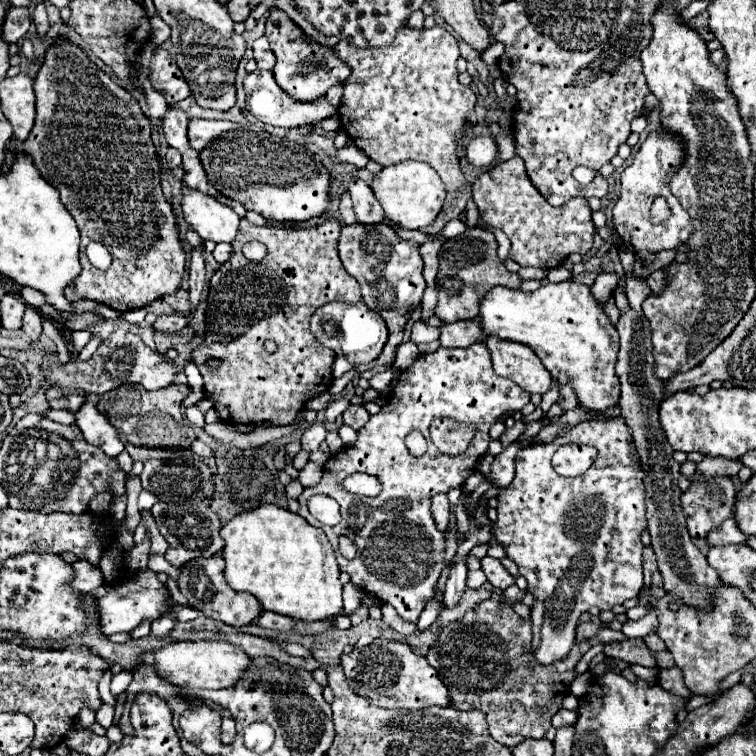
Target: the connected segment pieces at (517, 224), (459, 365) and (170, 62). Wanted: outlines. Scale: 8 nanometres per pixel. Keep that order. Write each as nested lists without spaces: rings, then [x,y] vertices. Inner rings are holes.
[[[518,156],[478,176],[474,182],[474,200],[480,218],[510,238],[510,258],[520,266],[550,270],[560,266],[570,254],[586,254],[592,248],[596,228],[588,202],[584,198],[572,198],[558,208],[550,206],[534,184],[530,184],[524,162]]]
[[[476,342],[468,348],[438,348],[432,354],[422,354],[422,356],[418,356],[418,360],[408,370],[404,370],[400,374],[400,382],[394,386],[388,404],[382,406],[382,410],[378,414],[370,416],[368,424],[358,432],[356,444],[348,446],[348,448],[342,448],[332,458],[328,458],[328,462],[322,466],[324,474],[322,474],[320,482],[316,486],[304,488],[304,492],[298,498],[298,502],[300,502],[298,514],[308,524],[318,526],[318,528],[324,530],[330,544],[334,546],[340,570],[350,576],[352,584],[364,588],[374,598],[378,598],[386,604],[392,604],[400,618],[404,618],[408,622],[418,622],[418,616],[420,616],[424,604],[434,594],[434,586],[436,586],[436,582],[440,578],[440,572],[444,568],[444,534],[436,528],[436,524],[432,520],[430,498],[434,494],[448,492],[450,488],[460,488],[466,482],[466,478],[476,470],[478,458],[486,454],[488,444],[490,444],[488,432],[490,432],[492,424],[496,424],[498,420],[502,420],[508,414],[520,412],[522,406],[528,404],[528,402],[530,402],[530,394],[526,390],[522,390],[518,384],[514,384],[508,378],[500,378],[492,370],[490,352],[488,352],[484,342]],[[438,416],[446,416],[446,418],[452,418],[456,422],[466,422],[466,424],[476,424],[478,426],[478,432],[476,432],[476,436],[470,442],[466,452],[462,452],[458,456],[448,456],[448,454],[442,454],[434,444],[430,444],[428,426]],[[412,430],[420,430],[428,440],[428,452],[420,458],[410,456],[410,452],[404,444],[404,438]],[[354,472],[364,472],[364,474],[376,476],[380,480],[382,492],[378,494],[378,498],[350,494],[350,492],[344,492],[338,486],[338,482],[342,482],[344,478],[348,478]],[[312,494],[326,494],[326,496],[334,498],[340,504],[342,520],[336,526],[324,526],[324,524],[320,526],[320,522],[310,516],[306,500]],[[340,536],[348,536],[356,544],[356,558],[354,560],[346,560],[340,554],[340,550],[338,550],[338,538]]]
[[[156,48],[152,62],[150,62],[150,82],[154,84],[156,90],[160,90],[166,98],[166,102],[172,106],[184,98],[190,96],[188,84],[182,78],[180,68],[176,66],[176,60],[168,54],[166,48]]]

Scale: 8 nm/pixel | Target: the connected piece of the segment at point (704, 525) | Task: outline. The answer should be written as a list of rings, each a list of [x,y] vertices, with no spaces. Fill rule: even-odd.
[[[714,476],[710,480],[700,478],[690,484],[690,490],[682,494],[682,508],[688,518],[688,532],[694,540],[706,538],[706,534],[718,528],[732,516],[736,502],[736,490],[730,478]]]

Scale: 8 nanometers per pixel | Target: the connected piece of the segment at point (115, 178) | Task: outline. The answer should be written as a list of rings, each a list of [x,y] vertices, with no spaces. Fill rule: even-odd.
[[[58,40],[46,52],[46,60],[34,80],[34,92],[36,122],[22,150],[32,158],[40,176],[48,184],[56,186],[62,204],[72,214],[82,234],[82,274],[64,290],[66,298],[70,302],[94,300],[118,312],[128,312],[134,308],[146,308],[154,300],[176,294],[184,276],[186,254],[176,216],[160,186],[160,164],[150,138],[152,126],[140,110],[138,100],[134,100],[134,96],[118,86],[108,74],[98,70],[78,46],[64,40]],[[92,240],[102,242],[112,254],[112,266],[108,270],[98,270],[88,262],[86,246]]]

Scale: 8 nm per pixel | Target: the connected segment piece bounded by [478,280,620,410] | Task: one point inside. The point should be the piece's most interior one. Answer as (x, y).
(563, 323)

